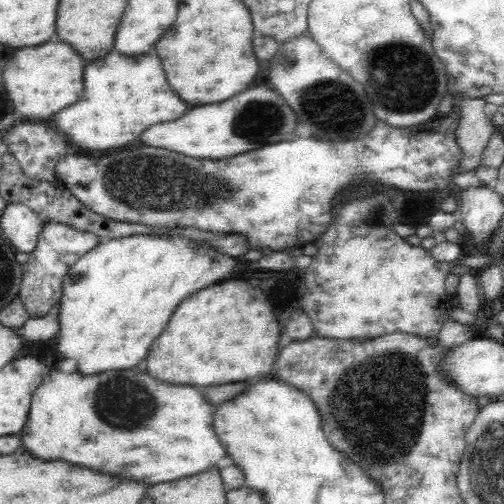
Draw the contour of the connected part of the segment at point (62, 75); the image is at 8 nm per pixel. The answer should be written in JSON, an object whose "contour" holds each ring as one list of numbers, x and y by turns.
{"contour":[[64,41,17,48,3,72,12,105,25,120,48,120,52,114,78,102,84,93,84,60]]}

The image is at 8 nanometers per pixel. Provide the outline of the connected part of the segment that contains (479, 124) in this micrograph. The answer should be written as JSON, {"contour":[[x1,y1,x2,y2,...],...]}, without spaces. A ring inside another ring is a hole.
{"contour":[[456,98,456,110,459,112,458,128,454,130,456,143,462,149,463,157,459,162,462,171,475,170,481,166,481,158,486,146,488,146,492,134,495,132,493,123,486,117,484,98]]}

